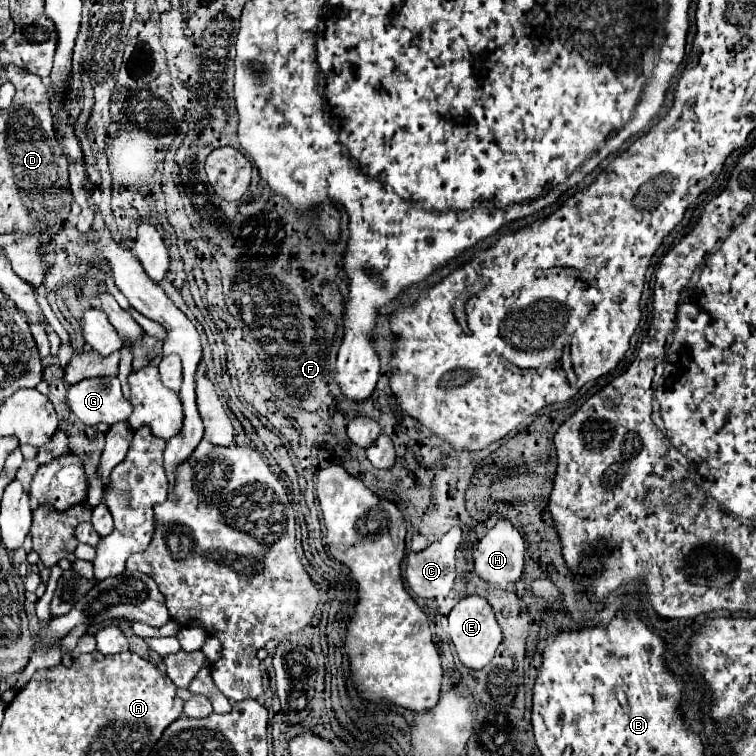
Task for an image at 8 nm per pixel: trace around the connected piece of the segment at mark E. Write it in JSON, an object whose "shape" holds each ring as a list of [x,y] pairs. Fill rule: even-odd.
{"shape":[[[477,593],[463,597],[451,609],[451,613],[449,613],[449,635],[451,635],[451,641],[455,645],[457,657],[469,669],[485,667],[493,659],[495,649],[503,639],[501,627],[499,627],[497,619],[495,619],[495,609],[489,605],[489,601],[485,597],[481,597]]]}

